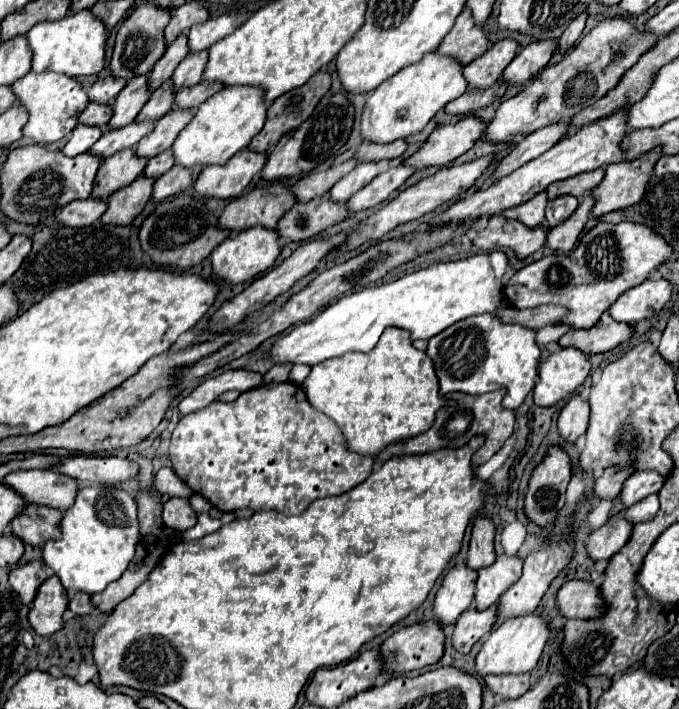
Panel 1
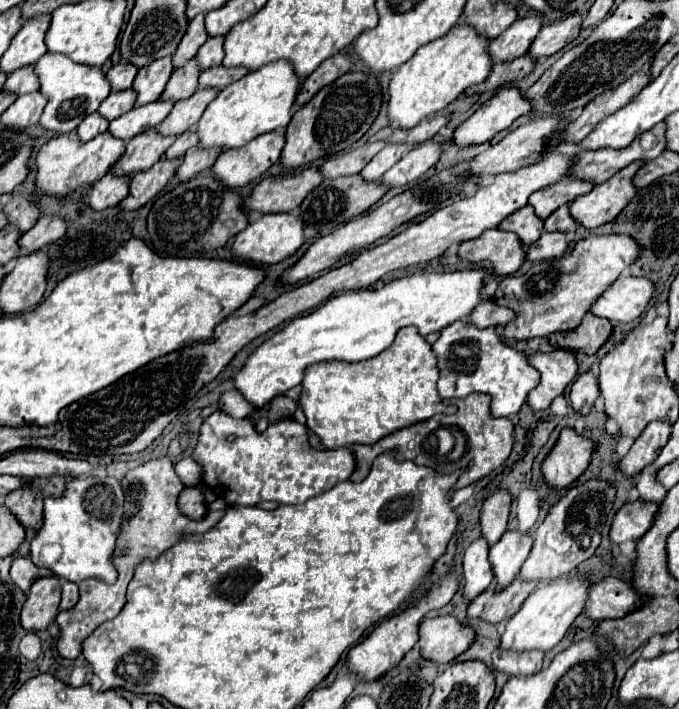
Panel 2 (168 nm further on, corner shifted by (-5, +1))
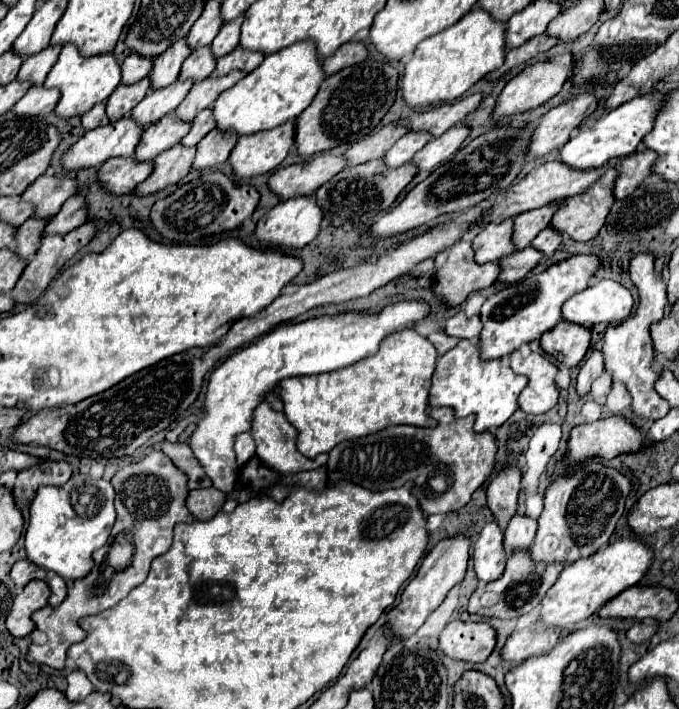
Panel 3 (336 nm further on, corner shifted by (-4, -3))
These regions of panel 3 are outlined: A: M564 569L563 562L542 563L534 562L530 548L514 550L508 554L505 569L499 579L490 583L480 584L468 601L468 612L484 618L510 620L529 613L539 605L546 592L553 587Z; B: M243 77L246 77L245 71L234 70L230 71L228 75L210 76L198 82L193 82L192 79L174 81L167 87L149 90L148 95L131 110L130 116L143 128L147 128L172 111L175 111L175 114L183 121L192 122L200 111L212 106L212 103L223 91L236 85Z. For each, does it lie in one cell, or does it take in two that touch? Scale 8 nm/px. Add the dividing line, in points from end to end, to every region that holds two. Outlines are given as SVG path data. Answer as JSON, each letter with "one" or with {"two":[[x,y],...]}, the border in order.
{"A":"one","B":{"two":[[194,82],[176,107],[176,110]]}}

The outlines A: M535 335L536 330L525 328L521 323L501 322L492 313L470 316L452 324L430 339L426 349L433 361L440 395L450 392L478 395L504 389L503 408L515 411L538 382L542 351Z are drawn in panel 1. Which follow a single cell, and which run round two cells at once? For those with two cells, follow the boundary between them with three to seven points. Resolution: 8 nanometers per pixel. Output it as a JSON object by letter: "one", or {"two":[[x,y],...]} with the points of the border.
{"A":"one"}

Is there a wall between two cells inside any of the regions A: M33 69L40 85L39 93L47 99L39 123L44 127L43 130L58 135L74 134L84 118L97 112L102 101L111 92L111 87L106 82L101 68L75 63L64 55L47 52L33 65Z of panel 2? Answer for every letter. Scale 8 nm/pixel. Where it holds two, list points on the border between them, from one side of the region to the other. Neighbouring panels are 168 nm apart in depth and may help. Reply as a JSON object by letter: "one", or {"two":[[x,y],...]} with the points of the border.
{"A":"one"}

